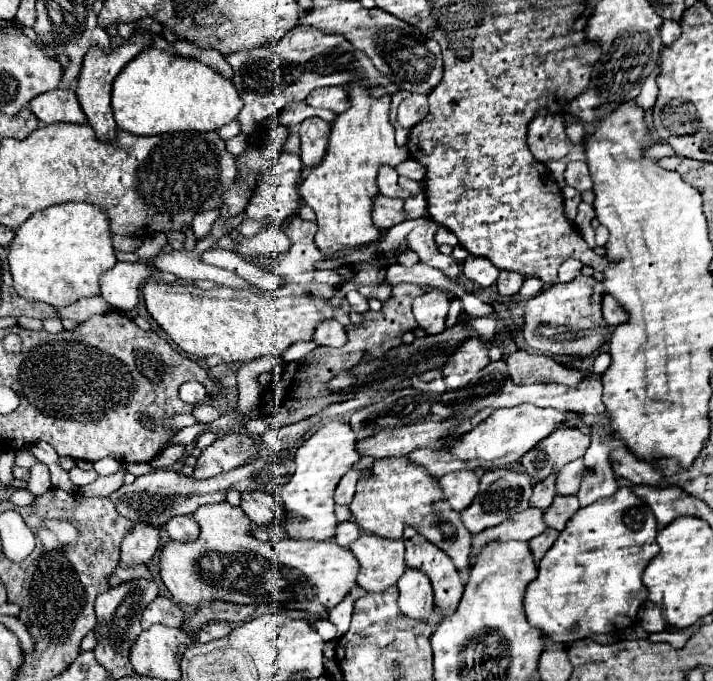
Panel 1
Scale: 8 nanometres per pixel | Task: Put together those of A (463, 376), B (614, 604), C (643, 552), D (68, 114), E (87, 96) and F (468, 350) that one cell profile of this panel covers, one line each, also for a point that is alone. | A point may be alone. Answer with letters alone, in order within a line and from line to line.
A F
B C
D
E

